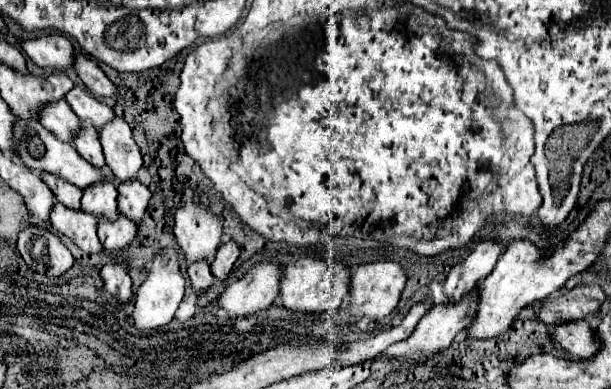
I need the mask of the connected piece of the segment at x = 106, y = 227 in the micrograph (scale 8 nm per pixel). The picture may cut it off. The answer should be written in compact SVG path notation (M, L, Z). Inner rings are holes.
M116 214L114 220L100 216L98 218L98 236L100 236L102 246L108 252L120 254L124 248L128 248L128 244L136 236L136 224L130 218L126 218L124 214Z

